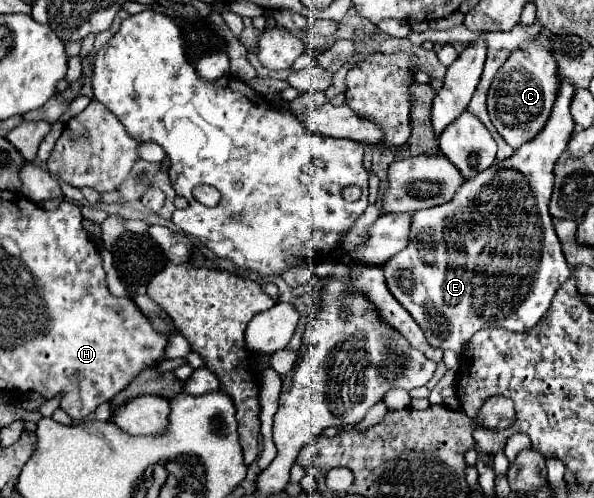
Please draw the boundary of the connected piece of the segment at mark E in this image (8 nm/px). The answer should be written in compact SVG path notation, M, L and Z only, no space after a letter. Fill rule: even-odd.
M561 82L551 118L539 136L517 148L511 158L495 162L491 168L467 180L451 202L415 212L409 246L383 264L391 294L423 328L425 338L433 348L461 354L471 336L483 328L505 328L515 334L529 332L543 318L561 284L571 276L571 268L567 266L549 214L549 200L555 182L553 166L565 150L575 126L569 114L573 94L575 86Z

